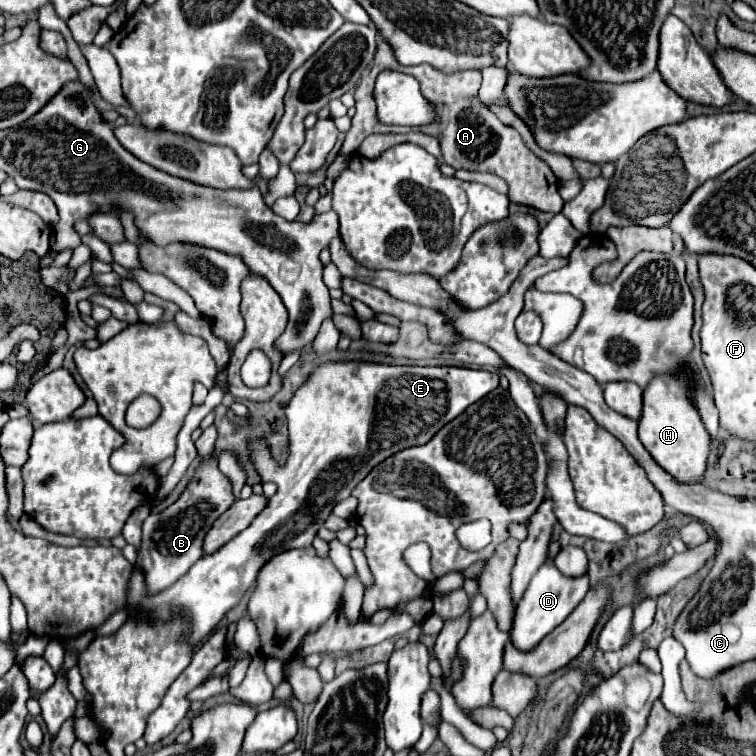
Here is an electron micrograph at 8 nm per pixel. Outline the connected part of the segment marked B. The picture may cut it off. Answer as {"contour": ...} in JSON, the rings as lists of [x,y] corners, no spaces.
{"contour":[[[208,427],[203,431],[198,428],[192,433],[193,441],[196,441],[198,457],[202,463],[194,471],[192,481],[186,485],[184,493],[174,501],[170,507],[156,515],[148,515],[142,523],[142,545],[138,549],[136,565],[144,573],[146,591],[156,595],[170,585],[174,585],[200,557],[202,557],[202,541],[212,523],[236,501],[232,493],[230,479],[220,473],[218,461],[214,457],[214,441],[218,437],[216,427]]]}

